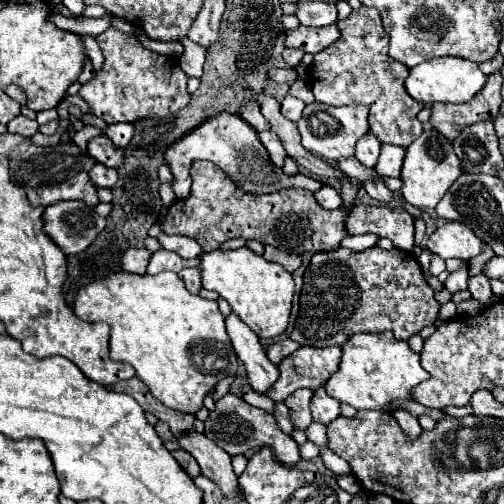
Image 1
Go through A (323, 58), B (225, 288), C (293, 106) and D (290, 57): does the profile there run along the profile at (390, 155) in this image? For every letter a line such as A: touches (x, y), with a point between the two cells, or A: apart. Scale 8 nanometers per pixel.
A: touches (394, 144)
B: apart
C: apart
D: apart

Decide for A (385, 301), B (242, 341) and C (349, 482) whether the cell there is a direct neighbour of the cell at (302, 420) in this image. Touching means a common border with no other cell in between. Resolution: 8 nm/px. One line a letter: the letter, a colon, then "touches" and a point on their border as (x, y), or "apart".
A: apart
B: apart
C: apart

